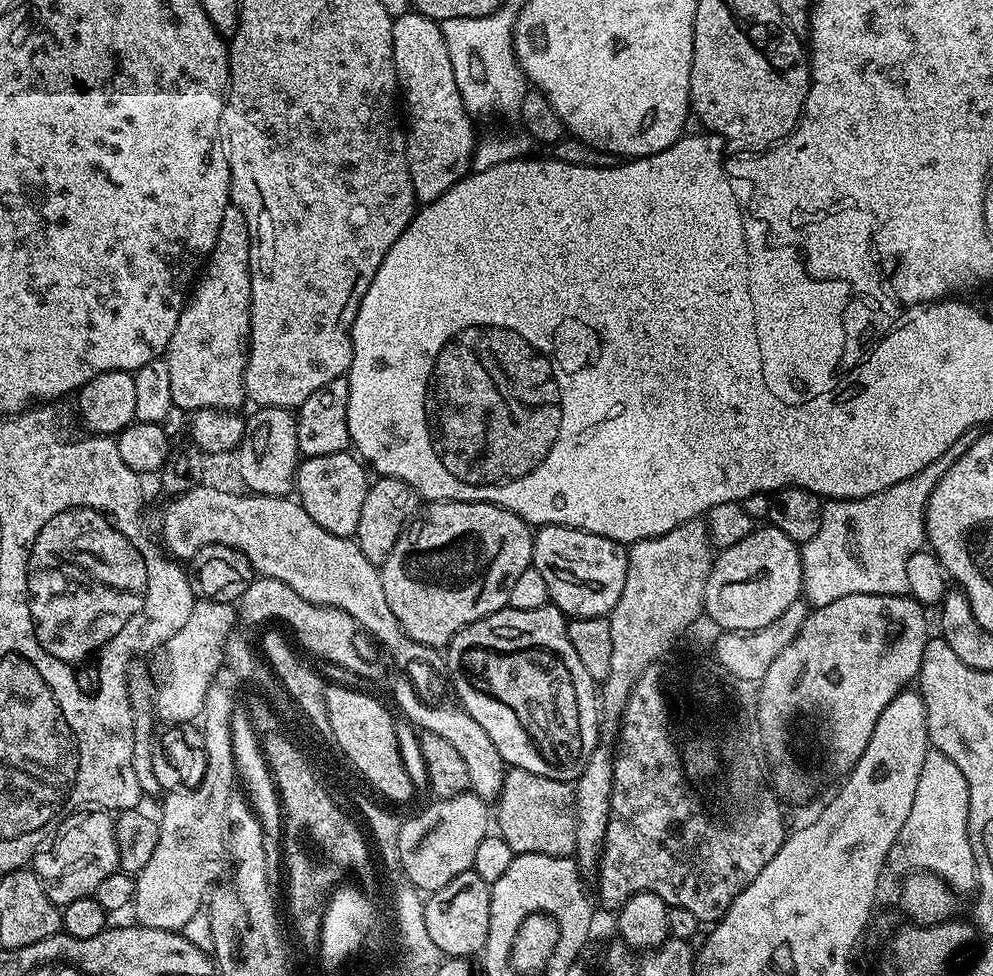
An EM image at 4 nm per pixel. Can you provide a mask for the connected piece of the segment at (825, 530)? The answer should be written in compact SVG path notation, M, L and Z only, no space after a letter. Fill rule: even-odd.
M970 431L942 458L930 462L926 470L914 474L910 478L902 478L902 482L894 482L886 490L878 494L870 494L866 498L857 500L828 500L822 507L822 518L818 526L818 534L810 538L800 549L802 562L802 582L804 590L803 599L812 608L821 608L830 602L838 602L838 598L846 598L846 594L882 594L883 596L902 596L908 592L908 579L906 578L906 561L910 554L921 551L925 547L924 515L928 509L928 496L938 486L938 482L950 470L950 466L972 445L977 438L975 431Z

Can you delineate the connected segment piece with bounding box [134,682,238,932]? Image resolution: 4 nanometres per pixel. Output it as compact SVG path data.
M215 682L209 688L200 720L206 746L206 770L202 782L196 788L173 788L163 797L164 805L158 811L158 850L154 850L154 858L150 858L135 877L135 923L141 928L171 932L187 929L200 903L201 908L205 903L208 887L224 872L229 830L226 806L230 806L230 798L234 795L232 783L236 784L238 779L231 748L231 714L236 700L221 684Z

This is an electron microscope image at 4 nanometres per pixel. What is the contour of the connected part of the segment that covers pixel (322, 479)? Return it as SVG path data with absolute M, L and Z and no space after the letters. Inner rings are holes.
M351 451L338 454L322 454L321 456L306 456L301 459L296 468L294 481L294 496L306 514L330 534L345 537L355 537L358 530L358 520L362 518L362 502L366 502L366 494L370 483L370 472L367 467Z

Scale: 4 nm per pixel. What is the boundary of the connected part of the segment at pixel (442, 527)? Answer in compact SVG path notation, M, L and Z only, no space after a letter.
M434 500L427 507L415 517L414 525L416 524L416 528L409 527L407 531L400 535L394 550L390 554L390 558L386 558L386 562L379 571L382 587L386 592L386 599L394 612L394 617L398 618L398 622L401 624L401 628L406 636L409 636L414 642L422 642L429 650L436 650L436 648L444 650L447 649L450 641L463 628L508 607L510 589L514 587L515 580L522 575L522 570L529 568L532 563L534 532L529 525L525 524L522 517L514 515L513 512L505 508L499 508L497 504L483 504L473 500Z

